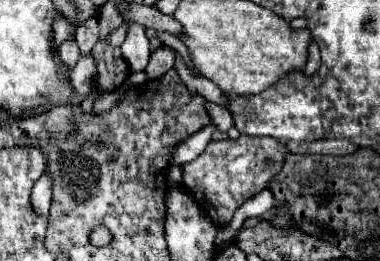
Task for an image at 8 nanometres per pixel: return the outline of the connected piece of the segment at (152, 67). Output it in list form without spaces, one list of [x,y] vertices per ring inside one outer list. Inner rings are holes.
[[[161,44],[159,48],[155,48],[153,54],[151,54],[151,60],[149,60],[149,66],[145,68],[147,76],[149,78],[159,78],[167,70],[171,70],[173,64],[175,64],[175,54],[177,52],[171,46],[167,46],[167,44]]]

